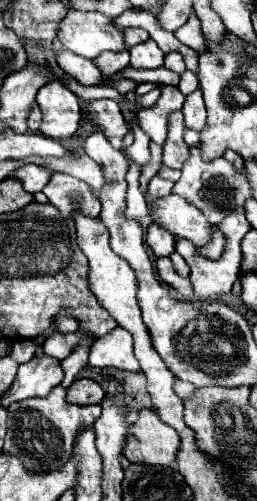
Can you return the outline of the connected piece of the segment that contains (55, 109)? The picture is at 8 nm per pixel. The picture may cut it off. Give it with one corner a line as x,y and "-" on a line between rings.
51,80
37,92
37,104
43,114
41,134
47,138
71,138
81,122
79,98
59,80

